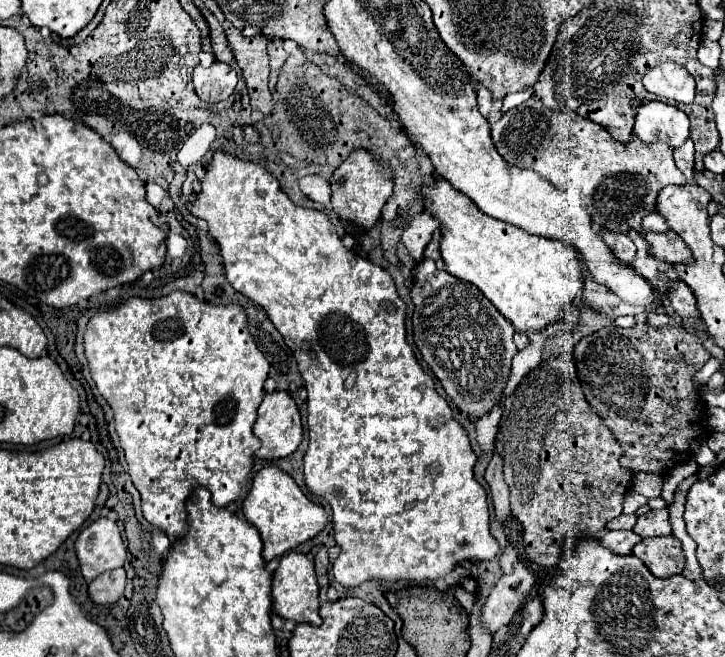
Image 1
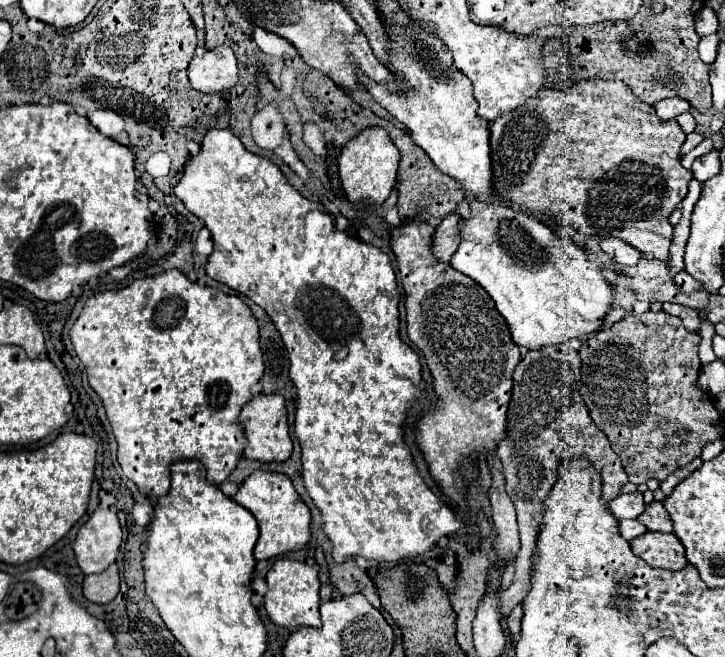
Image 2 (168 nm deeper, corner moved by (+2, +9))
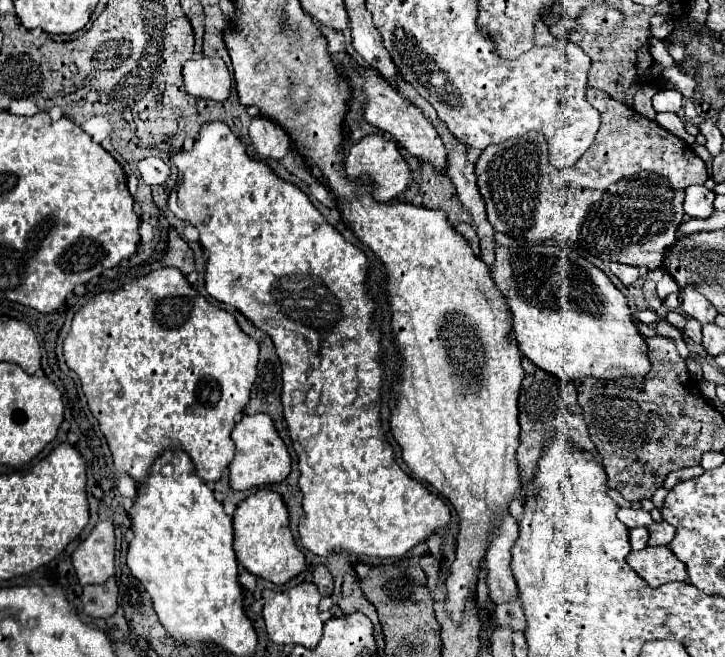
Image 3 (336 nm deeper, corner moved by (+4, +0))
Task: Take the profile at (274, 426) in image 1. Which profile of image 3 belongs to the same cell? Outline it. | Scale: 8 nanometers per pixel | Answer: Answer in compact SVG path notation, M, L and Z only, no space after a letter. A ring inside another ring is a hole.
M255 413L255 415L243 415L243 419L233 427L231 439L235 443L235 459L229 465L229 477L231 477L231 487L237 491L251 489L257 485L267 485L267 483L279 483L283 481L289 471L291 471L291 457L281 441L273 419L267 417L265 413Z

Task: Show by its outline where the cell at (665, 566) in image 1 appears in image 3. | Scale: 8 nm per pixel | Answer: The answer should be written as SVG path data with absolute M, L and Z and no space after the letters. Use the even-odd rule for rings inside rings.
M645 547L641 551L631 551L627 563L651 585L659 587L669 581L685 581L685 565L675 557L669 547Z

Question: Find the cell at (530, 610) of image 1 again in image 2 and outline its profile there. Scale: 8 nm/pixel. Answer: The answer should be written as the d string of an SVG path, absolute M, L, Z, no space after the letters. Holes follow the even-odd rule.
M517 606L517 608L509 614L509 618L507 618L507 626L509 626L509 630L511 630L513 636L519 636L519 632L521 632L521 616L523 616L521 606Z

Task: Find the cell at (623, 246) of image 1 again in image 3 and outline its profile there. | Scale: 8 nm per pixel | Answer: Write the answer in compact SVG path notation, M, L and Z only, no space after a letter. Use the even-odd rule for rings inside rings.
M611 263L609 269L611 269L611 273L613 273L615 277L619 277L619 281L621 281L623 285L635 283L635 281L639 279L639 275L641 275L641 273L639 273L641 269L633 267L633 265L623 265L623 263Z

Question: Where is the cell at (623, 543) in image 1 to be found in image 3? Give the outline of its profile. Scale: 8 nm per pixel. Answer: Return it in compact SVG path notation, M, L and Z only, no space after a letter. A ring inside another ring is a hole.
M647 527L629 529L629 539L631 539L631 547L633 547L635 551L637 551L637 549L645 549L645 547L647 547L647 539L649 539Z

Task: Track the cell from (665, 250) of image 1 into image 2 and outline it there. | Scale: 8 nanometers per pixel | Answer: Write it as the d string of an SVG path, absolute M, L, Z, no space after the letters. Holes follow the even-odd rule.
M595 78L595 80L585 80L571 87L579 87L575 89L580 89L581 94L565 94L559 90L541 90L535 100L529 100L525 106L501 116L499 120L495 120L491 124L489 142L491 142L491 152L493 152L491 162L493 162L495 192L499 192L501 202L505 202L509 206L525 208L531 214L543 214L547 218L553 218L557 224L569 226L587 236L621 238L627 244L631 244L635 250L639 250L647 256L653 256L657 260L667 260L669 246L671 246L671 234L673 234L669 216L677 208L677 204L687 196L687 188L693 178L693 174L681 166L681 146L685 142L685 132L679 128L677 120L661 120L653 106L649 106L643 100L639 100L637 96L633 96L633 92L619 80Z

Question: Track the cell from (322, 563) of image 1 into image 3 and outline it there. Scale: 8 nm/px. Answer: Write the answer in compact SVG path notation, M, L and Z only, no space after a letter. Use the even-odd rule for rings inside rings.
M317 565L313 569L313 583L319 587L321 597L329 597L333 593L333 577L329 575L329 571L323 565Z

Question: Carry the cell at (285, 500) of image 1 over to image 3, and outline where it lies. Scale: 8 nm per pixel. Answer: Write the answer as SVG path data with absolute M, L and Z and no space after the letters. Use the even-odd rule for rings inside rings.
M261 489L251 497L243 499L235 509L233 527L237 559L255 577L263 577L271 583L283 585L305 569L305 557L297 549L295 537L289 529L289 509L279 493Z

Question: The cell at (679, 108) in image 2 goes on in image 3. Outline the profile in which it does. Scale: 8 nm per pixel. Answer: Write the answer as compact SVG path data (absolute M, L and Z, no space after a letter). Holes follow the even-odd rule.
M661 89L657 91L657 95L653 97L653 109L657 113L679 113L681 111L681 103L683 101L683 95L679 91L673 91L673 89Z

